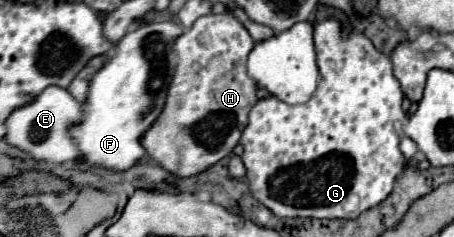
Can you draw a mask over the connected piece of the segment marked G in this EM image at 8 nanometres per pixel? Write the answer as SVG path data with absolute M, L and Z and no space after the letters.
M328 17L324 21L320 21L314 29L314 45L316 45L316 55L318 55L318 67L320 67L320 83L318 83L318 89L316 93L310 97L310 101L306 105L282 105L282 101L274 95L266 97L266 99L260 99L252 111L250 111L250 119L248 119L248 125L246 129L242 131L242 147L244 147L244 153L242 153L242 161L246 165L246 177L248 177L248 183L250 183L250 191L252 195L264 205L268 207L272 213L276 213L278 217L320 217L320 219L356 219L360 213L368 211L370 207L376 207L380 205L390 193L392 193L392 187L394 187L394 181L396 177L400 175L400 171L404 169L406 165L406 159L404 155L400 153L398 149L398 141L400 137L404 135L402 133L402 127L404 127L404 119L406 119L406 113L402 109L402 101L404 101L404 93L400 89L400 83L398 79L392 75L392 61L388 55L380 53L372 41L362 35L362 33L350 33L350 35L344 35L344 29L342 29L342 23L334 17Z

